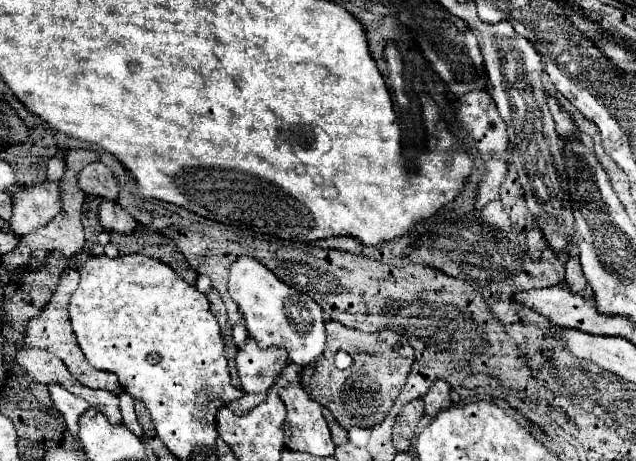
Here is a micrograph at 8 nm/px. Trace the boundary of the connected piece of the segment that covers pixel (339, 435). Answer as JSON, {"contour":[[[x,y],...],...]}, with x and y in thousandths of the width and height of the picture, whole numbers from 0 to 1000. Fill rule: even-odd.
{"contour":[[[509,887],[509,909],[516,913],[516,926],[519,926],[519,939],[522,939],[522,952],[525,952],[525,961],[528,965],[535,965],[535,961],[544,961],[547,957],[547,939],[535,926],[535,918],[522,905],[522,896],[516,892],[516,887]]]}

